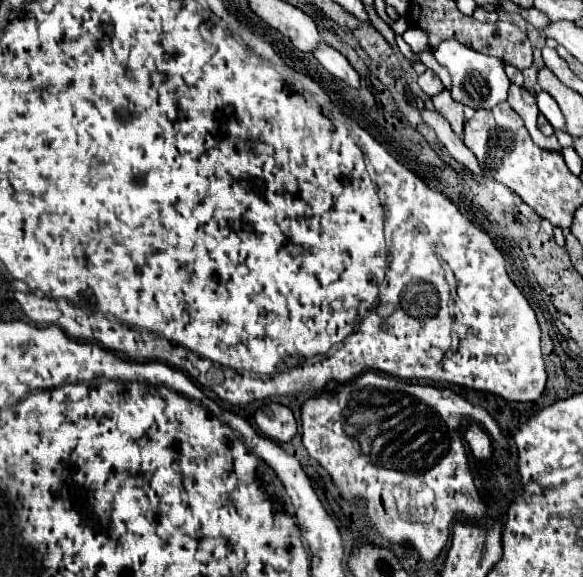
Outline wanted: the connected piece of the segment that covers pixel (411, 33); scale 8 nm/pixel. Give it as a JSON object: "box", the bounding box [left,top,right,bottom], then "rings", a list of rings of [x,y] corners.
{"box":[403,28,429,54],"rings":[[[409,28],[403,34],[403,40],[411,46],[411,50],[415,54],[419,54],[419,52],[423,52],[423,50],[429,48],[429,44],[427,44],[427,32],[423,32],[421,28]]]}

